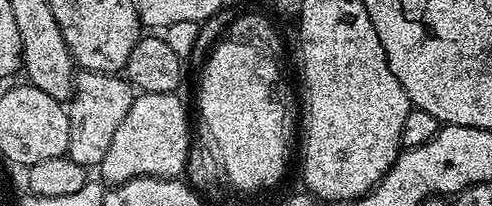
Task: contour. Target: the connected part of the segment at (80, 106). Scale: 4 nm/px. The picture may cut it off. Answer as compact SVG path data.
M81 69L73 78L73 91L67 102L71 127L67 155L75 159L75 163L86 167L100 166L119 123L123 123L127 111L131 111L134 96L135 90L124 76Z

